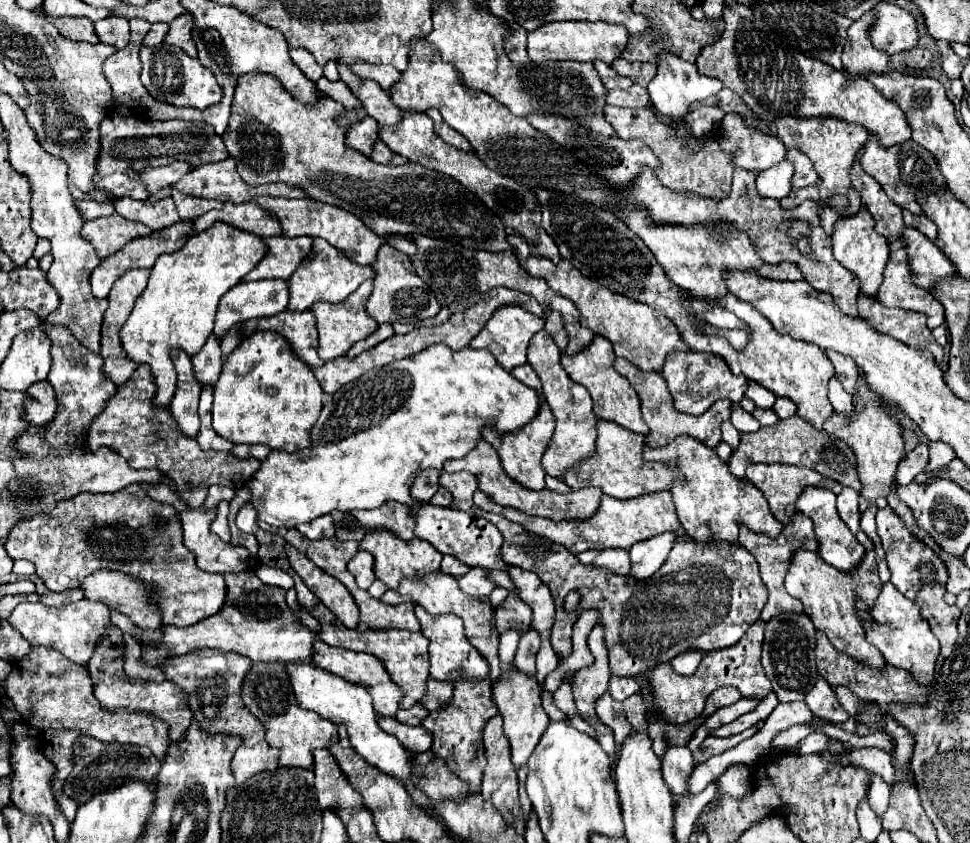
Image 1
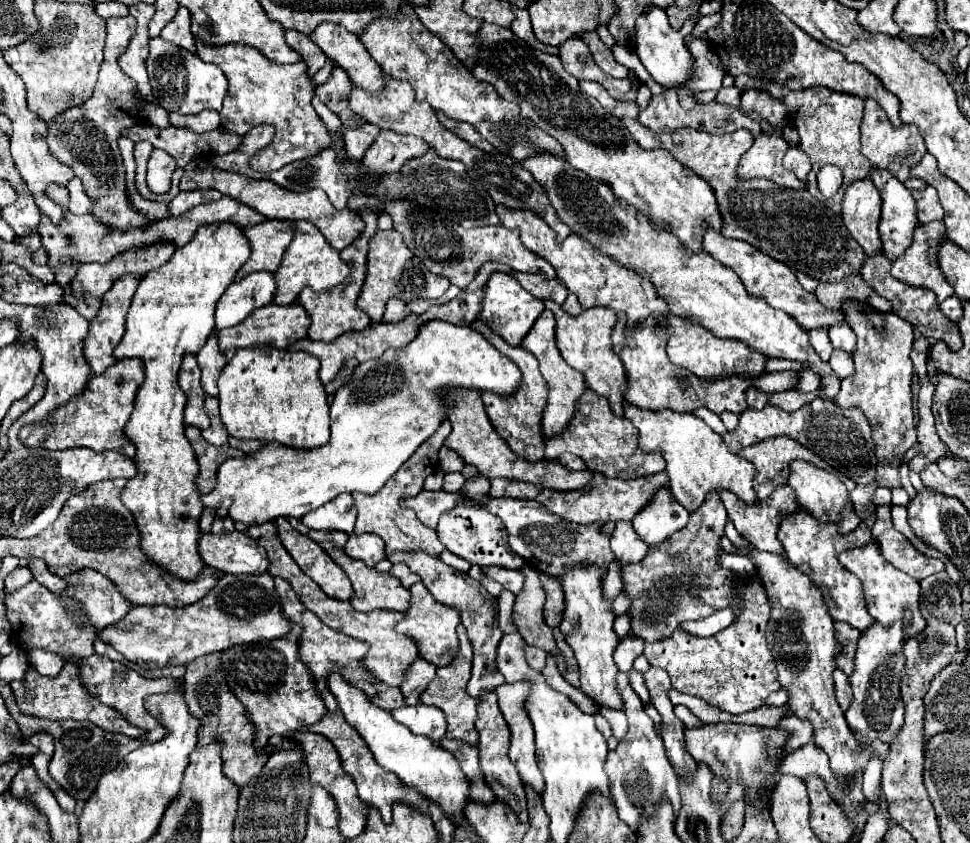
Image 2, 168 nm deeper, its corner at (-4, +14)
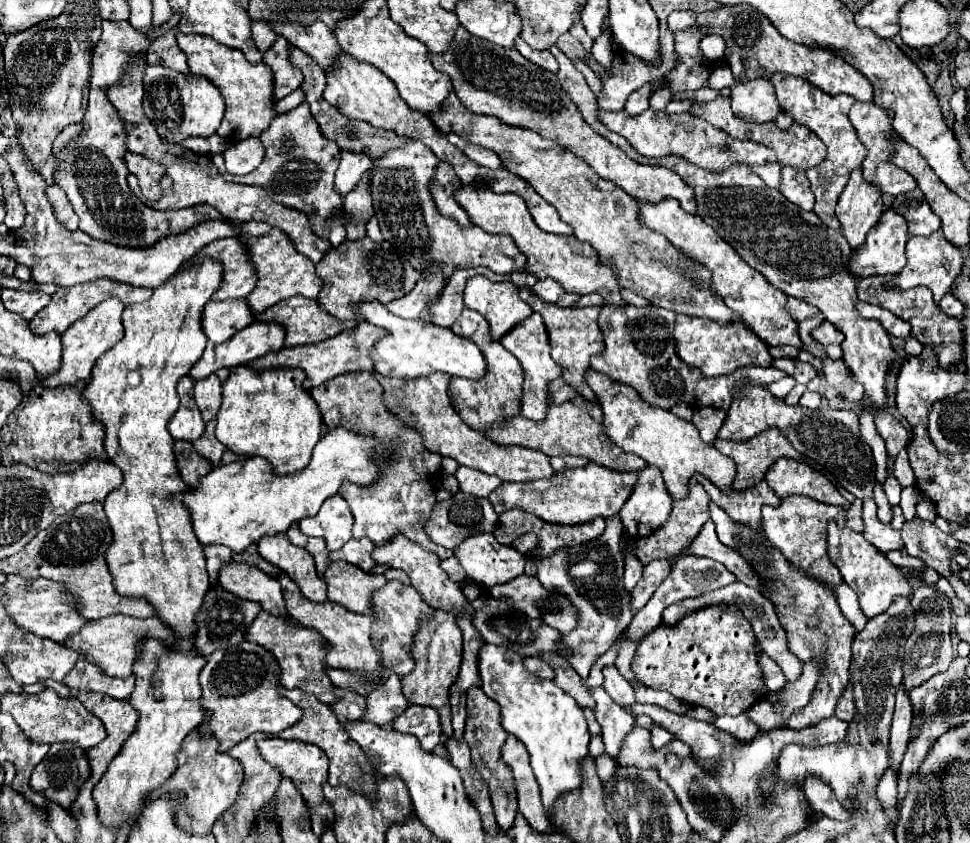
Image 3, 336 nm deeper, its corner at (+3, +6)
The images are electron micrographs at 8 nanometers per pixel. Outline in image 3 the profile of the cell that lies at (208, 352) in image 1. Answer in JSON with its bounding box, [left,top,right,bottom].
[194,374,222,422]

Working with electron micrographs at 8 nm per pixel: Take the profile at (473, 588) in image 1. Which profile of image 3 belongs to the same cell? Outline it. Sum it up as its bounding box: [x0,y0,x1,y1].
[488,574,576,634]

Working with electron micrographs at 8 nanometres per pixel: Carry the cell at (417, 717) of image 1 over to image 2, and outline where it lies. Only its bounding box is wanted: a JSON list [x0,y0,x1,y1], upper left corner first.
[369,682,403,712]

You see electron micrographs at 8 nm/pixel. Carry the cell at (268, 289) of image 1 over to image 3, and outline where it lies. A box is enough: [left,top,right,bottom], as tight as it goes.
[202,298,254,342]

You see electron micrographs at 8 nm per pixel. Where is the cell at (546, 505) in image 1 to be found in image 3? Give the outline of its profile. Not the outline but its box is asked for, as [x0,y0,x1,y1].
[376,372,556,482]

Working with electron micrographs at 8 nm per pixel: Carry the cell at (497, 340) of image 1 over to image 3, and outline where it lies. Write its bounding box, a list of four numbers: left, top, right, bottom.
[464,276,532,340]

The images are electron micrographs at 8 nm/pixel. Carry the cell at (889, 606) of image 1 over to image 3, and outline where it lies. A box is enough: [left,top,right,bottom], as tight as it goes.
[828,520,912,618]

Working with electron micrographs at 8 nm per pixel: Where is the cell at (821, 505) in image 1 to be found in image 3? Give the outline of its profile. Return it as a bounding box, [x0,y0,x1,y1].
[766,458,850,510]

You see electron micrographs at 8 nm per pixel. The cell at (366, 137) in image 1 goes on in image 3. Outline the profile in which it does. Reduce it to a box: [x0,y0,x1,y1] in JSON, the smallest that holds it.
[336,150,374,196]

